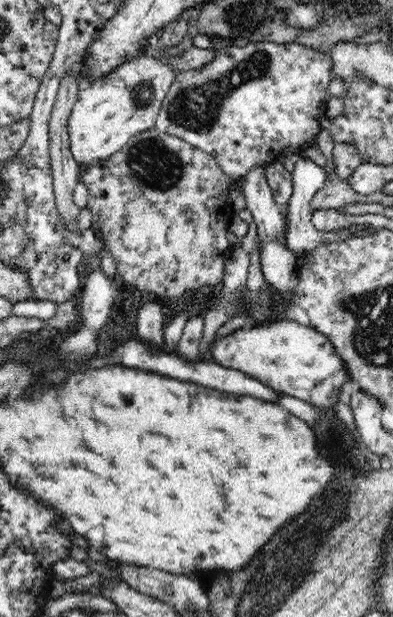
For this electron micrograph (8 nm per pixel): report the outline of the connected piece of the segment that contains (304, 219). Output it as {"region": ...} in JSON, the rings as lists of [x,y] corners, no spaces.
{"region":[[[300,159],[295,163],[294,170],[292,170],[292,194],[288,199],[286,204],[286,218],[285,224],[287,224],[286,231],[286,243],[285,247],[292,253],[296,254],[298,257],[303,257],[305,254],[314,250],[318,245],[323,245],[324,243],[334,243],[338,241],[343,241],[349,236],[353,236],[354,233],[361,229],[370,229],[371,227],[367,224],[365,225],[351,225],[347,228],[335,229],[329,232],[318,231],[314,225],[312,225],[311,214],[310,214],[310,202],[318,189],[326,183],[328,176],[328,168],[322,168],[318,164],[314,163],[309,159]]]}

